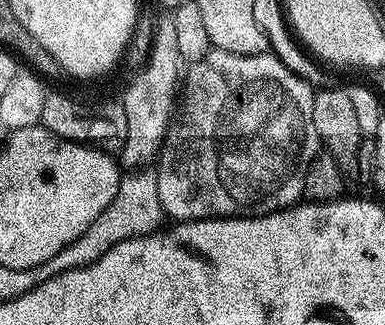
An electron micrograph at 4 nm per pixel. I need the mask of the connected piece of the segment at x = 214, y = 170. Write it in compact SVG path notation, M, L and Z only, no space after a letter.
M212 49L198 62L189 64L182 77L182 92L174 120L169 124L164 145L160 148L155 166L158 199L169 218L181 221L204 221L207 217L264 217L297 204L305 196L304 180L310 163L321 152L320 136L314 127L314 89L311 89L292 69L287 69L271 52L258 55L234 55L221 49Z

